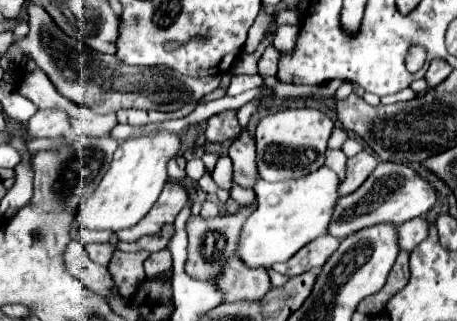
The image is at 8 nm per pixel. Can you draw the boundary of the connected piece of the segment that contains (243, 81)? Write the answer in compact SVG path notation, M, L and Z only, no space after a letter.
M255 74L255 76L233 76L231 84L227 88L227 94L237 96L237 94L251 90L251 88L257 88L257 86L263 86L263 78L259 74Z

